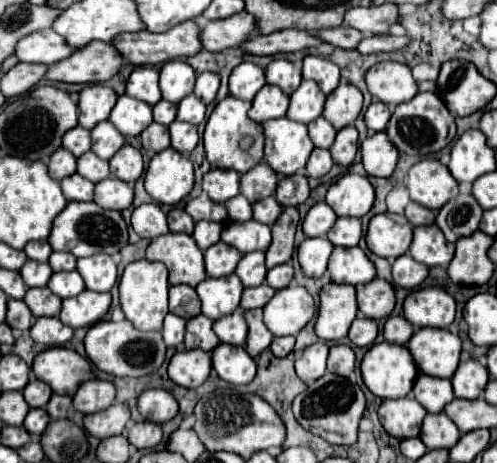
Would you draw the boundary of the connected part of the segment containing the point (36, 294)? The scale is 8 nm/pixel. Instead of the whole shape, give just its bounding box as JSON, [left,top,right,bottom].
[24,288,62,318]

